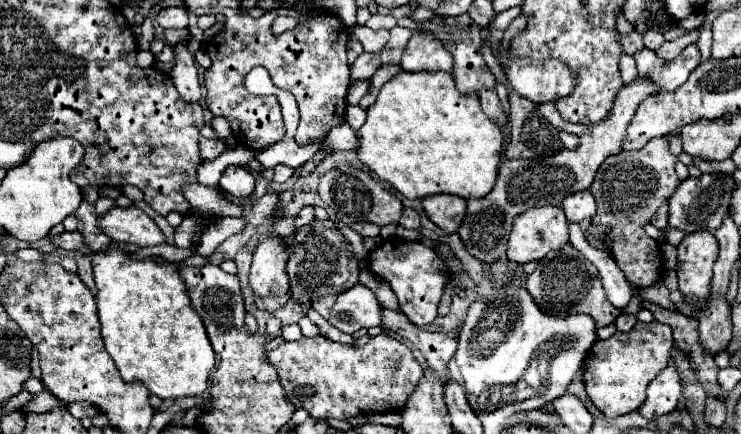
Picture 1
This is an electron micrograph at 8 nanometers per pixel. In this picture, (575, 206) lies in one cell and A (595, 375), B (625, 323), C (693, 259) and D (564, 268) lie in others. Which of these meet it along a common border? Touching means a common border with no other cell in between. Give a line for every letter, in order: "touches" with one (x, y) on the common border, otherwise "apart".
A: apart
B: apart
C: apart
D: apart

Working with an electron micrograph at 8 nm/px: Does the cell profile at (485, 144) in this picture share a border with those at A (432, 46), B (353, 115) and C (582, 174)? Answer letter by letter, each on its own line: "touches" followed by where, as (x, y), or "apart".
A: touches (427, 71)
B: touches (364, 121)
C: touches (491, 188)

